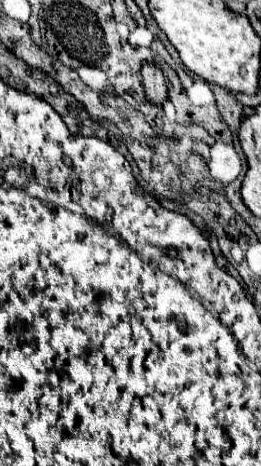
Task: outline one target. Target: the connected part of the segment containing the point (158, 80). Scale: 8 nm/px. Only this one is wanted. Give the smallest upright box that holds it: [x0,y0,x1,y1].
[141,64,167,106]

